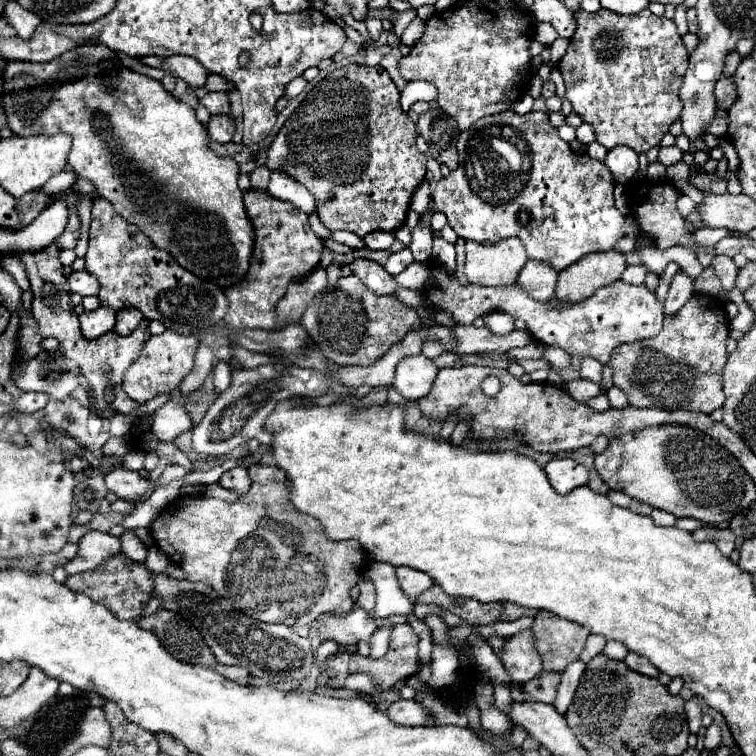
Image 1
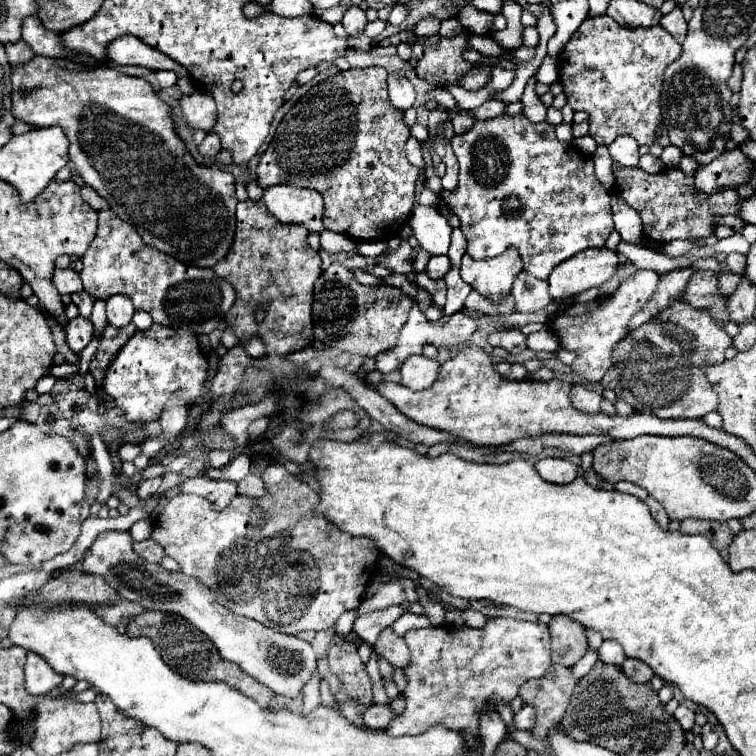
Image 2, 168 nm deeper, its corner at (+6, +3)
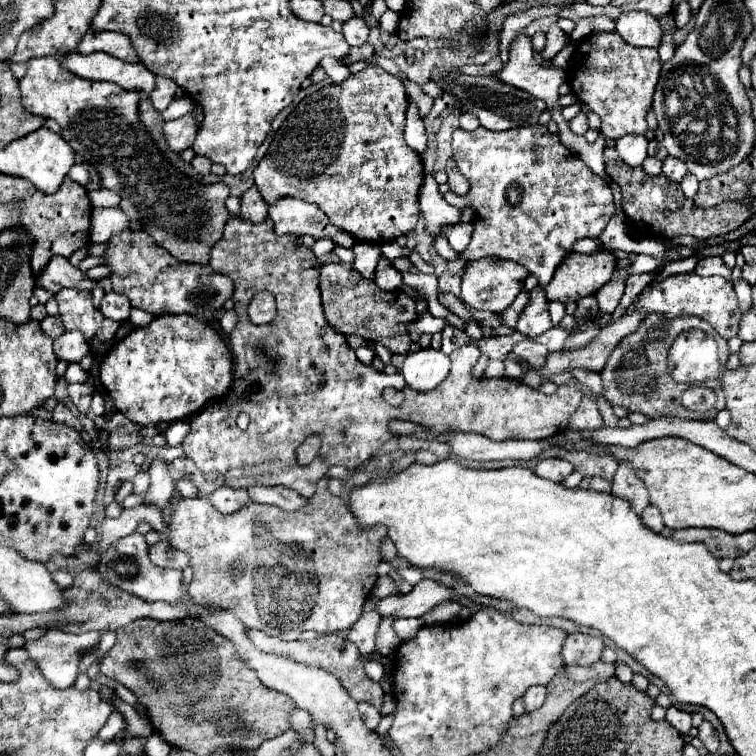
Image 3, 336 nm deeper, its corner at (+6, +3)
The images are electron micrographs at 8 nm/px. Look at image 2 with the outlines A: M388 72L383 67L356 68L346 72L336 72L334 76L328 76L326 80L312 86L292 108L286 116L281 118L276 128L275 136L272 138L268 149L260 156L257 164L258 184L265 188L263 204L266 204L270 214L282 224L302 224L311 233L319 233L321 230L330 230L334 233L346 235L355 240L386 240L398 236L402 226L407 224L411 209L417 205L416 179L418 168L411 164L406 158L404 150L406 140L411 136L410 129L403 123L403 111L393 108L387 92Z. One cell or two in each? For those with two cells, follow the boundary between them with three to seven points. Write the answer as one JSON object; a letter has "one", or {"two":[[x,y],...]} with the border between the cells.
{"A":{"two":[[265,188],[276,183],[287,183],[316,190],[322,197],[322,225],[324,229]]}}

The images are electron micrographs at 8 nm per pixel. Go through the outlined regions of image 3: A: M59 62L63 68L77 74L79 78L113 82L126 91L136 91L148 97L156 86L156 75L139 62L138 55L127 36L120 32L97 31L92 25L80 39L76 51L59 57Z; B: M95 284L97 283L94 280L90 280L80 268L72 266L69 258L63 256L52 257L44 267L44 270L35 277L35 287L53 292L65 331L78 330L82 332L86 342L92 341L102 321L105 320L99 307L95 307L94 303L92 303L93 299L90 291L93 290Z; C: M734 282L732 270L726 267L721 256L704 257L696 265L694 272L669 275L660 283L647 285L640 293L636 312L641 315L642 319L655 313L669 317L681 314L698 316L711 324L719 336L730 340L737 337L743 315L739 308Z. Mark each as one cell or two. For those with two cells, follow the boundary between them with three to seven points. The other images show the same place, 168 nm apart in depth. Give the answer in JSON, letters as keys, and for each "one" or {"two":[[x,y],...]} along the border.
{"A":{"two":[[76,51],[85,54],[102,51],[124,61],[138,61]]},"B":{"two":[[89,291],[87,289],[68,287],[62,288],[54,295]]},"C":{"two":[[693,272],[700,276],[722,275],[733,282]]}}

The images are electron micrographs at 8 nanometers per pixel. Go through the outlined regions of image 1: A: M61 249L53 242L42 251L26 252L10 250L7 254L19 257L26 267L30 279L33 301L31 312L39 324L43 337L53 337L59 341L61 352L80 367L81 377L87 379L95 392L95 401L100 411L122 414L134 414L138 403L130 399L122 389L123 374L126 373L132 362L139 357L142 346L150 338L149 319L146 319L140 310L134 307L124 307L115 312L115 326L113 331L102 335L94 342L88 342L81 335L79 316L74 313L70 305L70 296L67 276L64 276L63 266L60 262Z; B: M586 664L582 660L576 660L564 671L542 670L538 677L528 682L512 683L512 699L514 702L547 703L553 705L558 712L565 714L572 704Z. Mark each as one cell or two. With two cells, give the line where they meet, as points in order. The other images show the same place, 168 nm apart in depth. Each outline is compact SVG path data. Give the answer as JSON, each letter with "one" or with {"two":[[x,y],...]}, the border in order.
{"A":{"two":[[145,318],[129,334],[123,335],[113,330]]},"B":{"two":[[561,672],[561,679],[553,704]]}}

